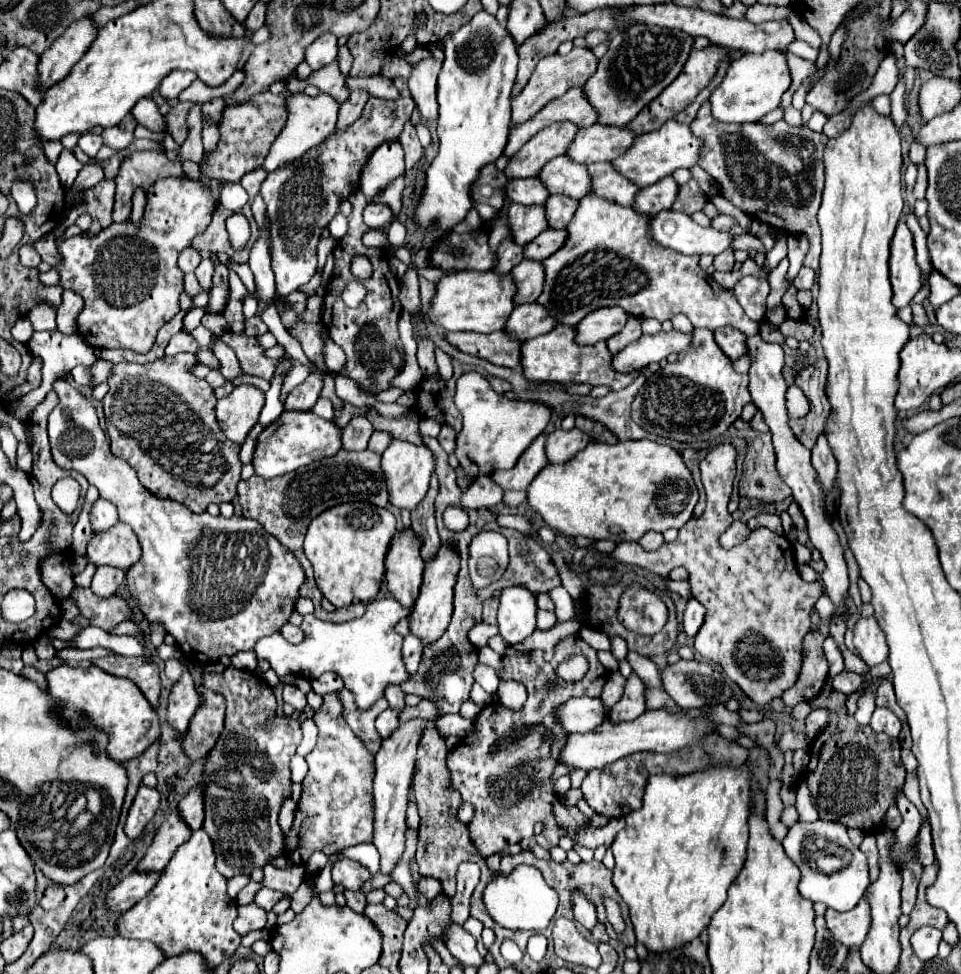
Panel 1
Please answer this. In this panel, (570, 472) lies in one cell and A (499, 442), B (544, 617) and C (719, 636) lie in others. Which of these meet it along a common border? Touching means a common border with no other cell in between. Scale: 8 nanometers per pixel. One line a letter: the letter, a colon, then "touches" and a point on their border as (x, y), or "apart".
A: apart
B: apart
C: touches (627, 540)

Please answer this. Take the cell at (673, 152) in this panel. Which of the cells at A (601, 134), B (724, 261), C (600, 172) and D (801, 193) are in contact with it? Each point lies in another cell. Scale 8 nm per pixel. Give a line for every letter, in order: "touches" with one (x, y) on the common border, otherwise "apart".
A: touches (627, 150)
B: apart
C: touches (625, 175)
D: touches (702, 140)

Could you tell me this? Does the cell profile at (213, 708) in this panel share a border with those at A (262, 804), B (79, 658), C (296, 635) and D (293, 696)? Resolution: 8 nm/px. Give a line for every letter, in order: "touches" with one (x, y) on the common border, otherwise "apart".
A: touches (224, 713)
B: apart
C: apart
D: apart

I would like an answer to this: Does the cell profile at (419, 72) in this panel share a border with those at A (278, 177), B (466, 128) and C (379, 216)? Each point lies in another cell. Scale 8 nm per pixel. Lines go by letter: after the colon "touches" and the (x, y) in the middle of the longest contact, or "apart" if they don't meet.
A: touches (414, 101)
B: touches (436, 91)
C: apart

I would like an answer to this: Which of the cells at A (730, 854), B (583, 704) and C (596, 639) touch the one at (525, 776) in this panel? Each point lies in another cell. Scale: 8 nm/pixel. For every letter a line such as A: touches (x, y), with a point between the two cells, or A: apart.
A: touches (618, 831)
B: touches (563, 704)
C: touches (587, 643)

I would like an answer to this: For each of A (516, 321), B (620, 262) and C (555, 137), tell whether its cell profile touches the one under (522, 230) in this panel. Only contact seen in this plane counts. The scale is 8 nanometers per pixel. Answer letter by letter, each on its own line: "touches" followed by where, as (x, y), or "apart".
A: apart
B: apart
C: apart

